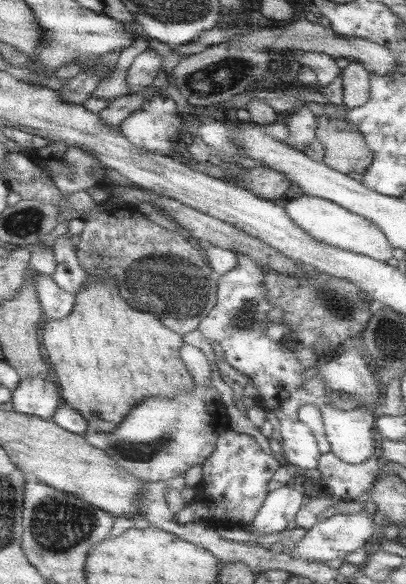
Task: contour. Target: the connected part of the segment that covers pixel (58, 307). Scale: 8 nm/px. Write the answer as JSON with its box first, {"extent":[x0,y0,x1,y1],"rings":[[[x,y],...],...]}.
{"extent":[35,274,77,322],"rings":[[[41,274],[37,276],[35,282],[37,282],[39,300],[45,312],[45,322],[61,322],[75,310],[77,296],[61,290],[55,278]]]}

